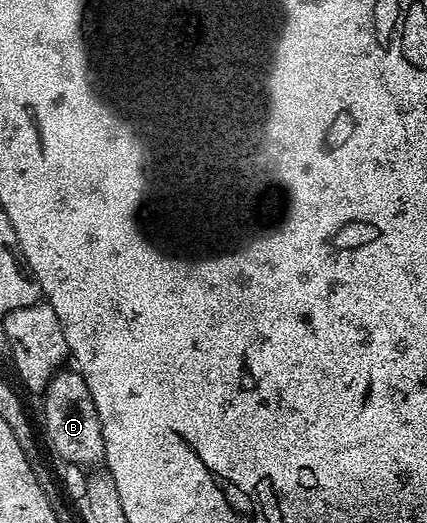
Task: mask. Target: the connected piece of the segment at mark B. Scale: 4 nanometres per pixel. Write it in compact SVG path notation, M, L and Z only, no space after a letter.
M64 368L54 374L49 384L41 392L43 398L43 426L47 429L47 442L67 462L75 466L95 466L104 461L105 444L101 436L101 420L97 416L97 408L93 404L93 396L85 384L85 380L74 369Z

